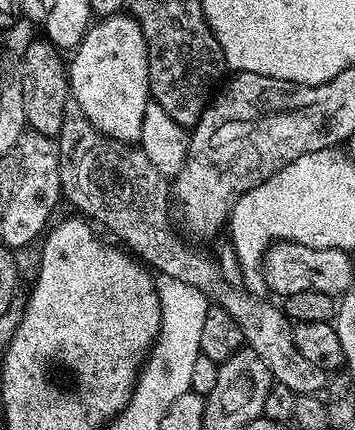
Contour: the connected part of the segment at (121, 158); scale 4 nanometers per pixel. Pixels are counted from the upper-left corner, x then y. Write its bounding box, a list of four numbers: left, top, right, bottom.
[59,104,327,396]

